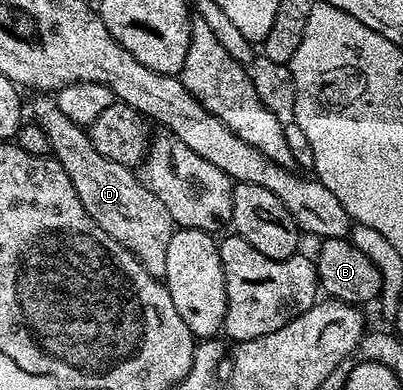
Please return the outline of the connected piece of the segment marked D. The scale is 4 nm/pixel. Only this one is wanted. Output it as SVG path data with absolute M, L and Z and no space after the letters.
M41 94L33 104L32 119L40 124L43 134L47 134L49 151L52 159L58 160L67 170L67 178L75 186L75 194L79 194L79 202L83 202L83 210L91 214L91 218L115 242L119 242L144 268L150 276L164 277L167 270L167 242L171 242L175 225L171 214L167 214L167 206L151 194L151 190L140 175L130 165L111 162L111 158L103 158L99 150L89 141L88 131L80 124L73 124L63 110L59 110L56 99Z

